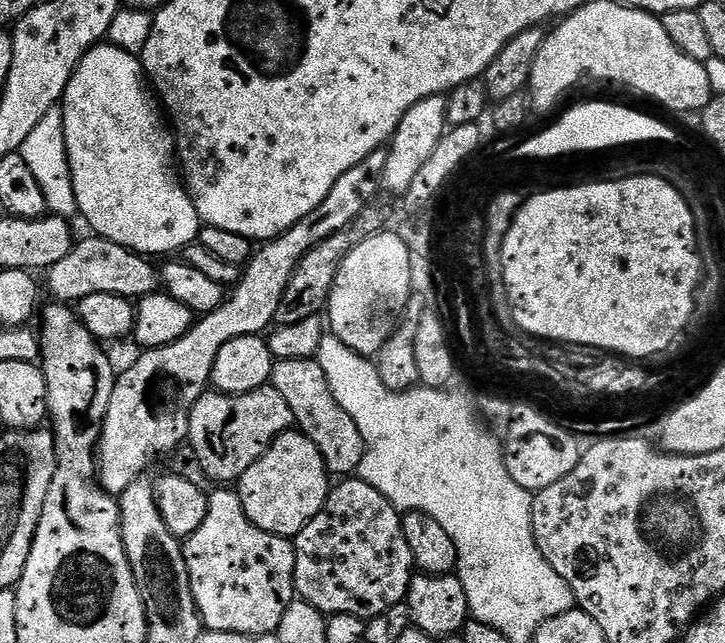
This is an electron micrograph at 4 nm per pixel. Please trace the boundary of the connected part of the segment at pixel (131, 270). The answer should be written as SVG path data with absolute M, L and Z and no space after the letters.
M92 234L89 237L81 244L80 241L73 243L70 254L66 254L66 258L62 258L62 262L53 268L47 269L48 292L53 301L72 306L90 294L118 294L136 302L141 296L161 291L161 273L149 257L104 240L101 236Z

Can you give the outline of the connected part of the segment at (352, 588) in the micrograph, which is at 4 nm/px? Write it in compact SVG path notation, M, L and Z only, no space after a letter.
M344 478L331 489L318 514L294 538L296 561L294 582L296 596L310 602L328 616L354 614L366 622L371 616L390 610L390 606L405 603L416 563L402 530L402 512L395 508L370 482L359 478Z

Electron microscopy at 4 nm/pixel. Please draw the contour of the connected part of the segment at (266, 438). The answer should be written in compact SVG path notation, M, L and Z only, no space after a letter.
M265 386L237 396L209 390L198 398L190 414L187 443L192 444L192 452L201 470L210 479L220 480L216 482L236 482L293 424L286 398L282 398L282 394L278 394L274 387Z

